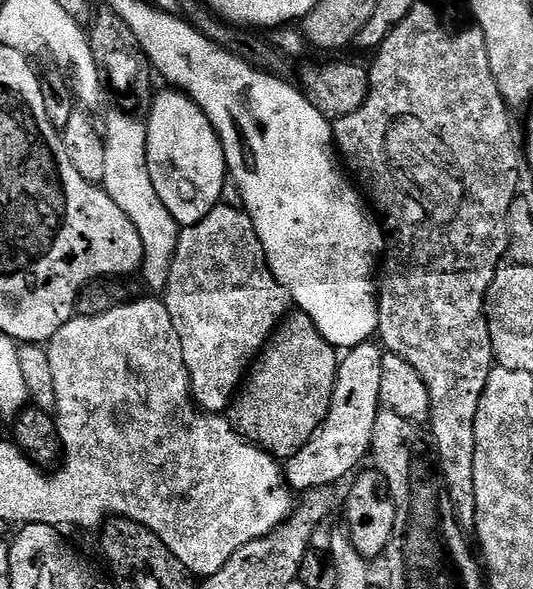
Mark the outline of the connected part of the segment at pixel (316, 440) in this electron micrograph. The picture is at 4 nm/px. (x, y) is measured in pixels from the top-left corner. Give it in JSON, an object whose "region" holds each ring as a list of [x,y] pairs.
{"region":[[[376,342],[360,344],[343,353],[336,369],[332,405],[322,426],[312,435],[310,442],[306,442],[306,446],[302,446],[302,450],[298,450],[298,454],[294,454],[283,465],[284,479],[293,493],[328,490],[331,484],[339,480],[347,481],[371,453],[374,422],[382,411],[380,391],[383,357],[381,345]]]}

